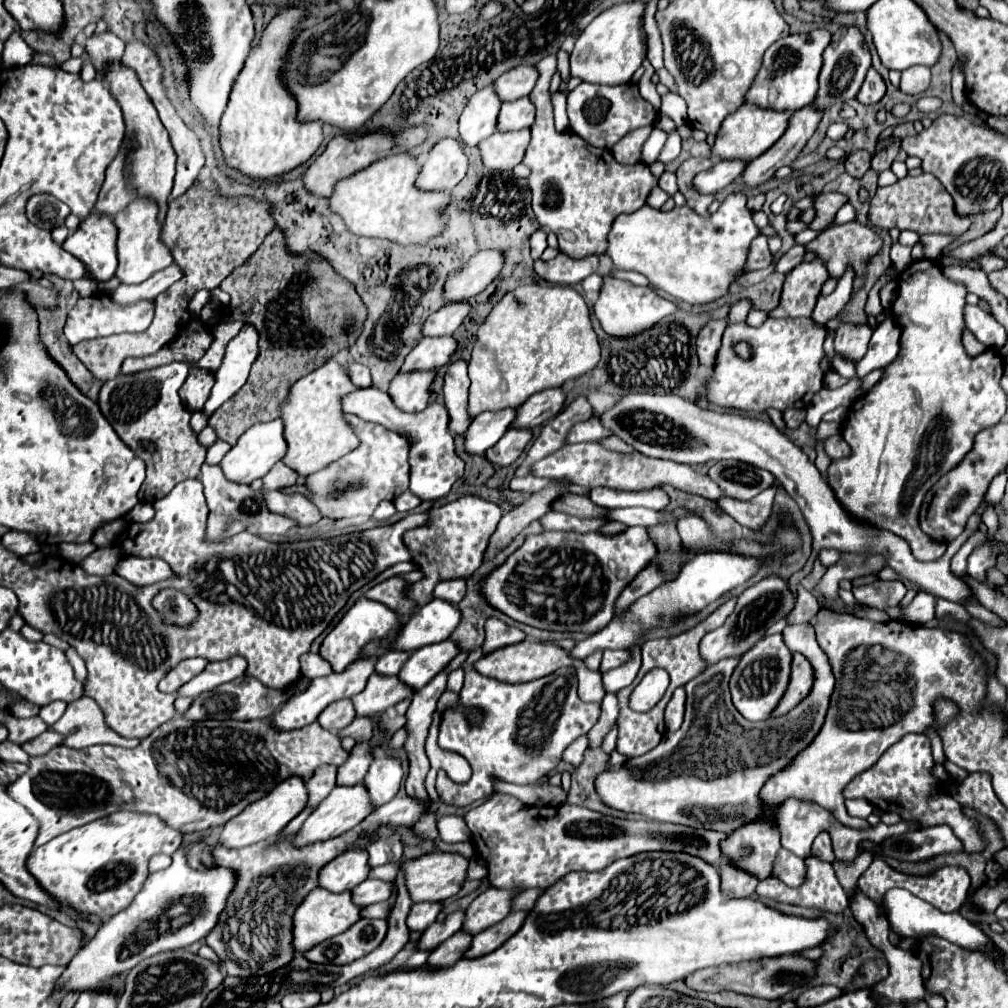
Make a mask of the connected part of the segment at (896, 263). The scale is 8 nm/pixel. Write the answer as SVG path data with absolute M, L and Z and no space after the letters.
M894 244L894 246L892 246L892 250L890 250L890 258L892 258L892 266L896 268L896 272L902 272L902 270L912 262L912 258L910 258L910 250L912 250L912 248L902 246L902 244Z

